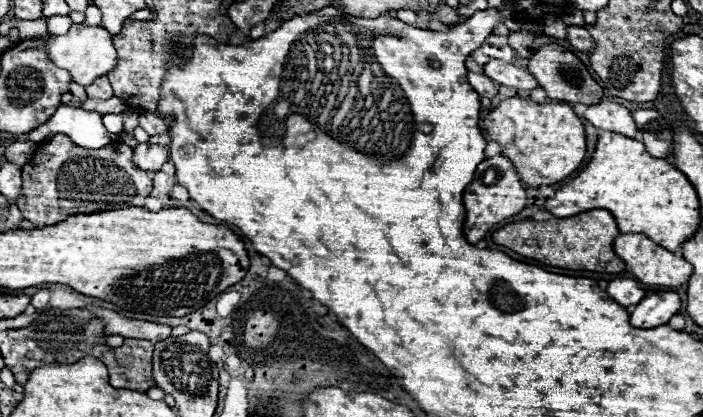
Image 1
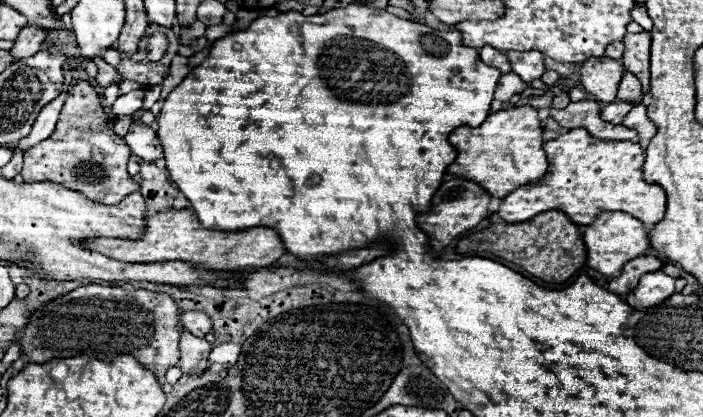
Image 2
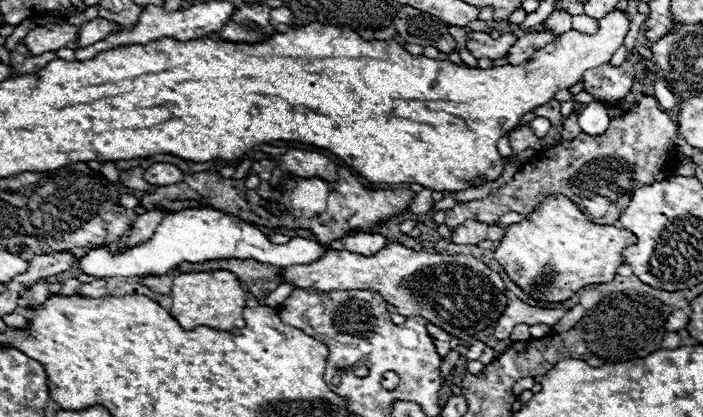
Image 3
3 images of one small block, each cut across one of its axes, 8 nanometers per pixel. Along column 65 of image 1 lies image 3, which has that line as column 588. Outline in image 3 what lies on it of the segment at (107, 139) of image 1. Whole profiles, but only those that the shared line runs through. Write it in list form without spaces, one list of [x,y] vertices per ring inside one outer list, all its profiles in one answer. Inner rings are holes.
[[[590,102],[586,108],[580,110],[578,114],[578,124],[582,128],[582,132],[590,134],[590,136],[600,136],[608,130],[610,126],[610,116],[608,110],[600,104],[600,102]]]

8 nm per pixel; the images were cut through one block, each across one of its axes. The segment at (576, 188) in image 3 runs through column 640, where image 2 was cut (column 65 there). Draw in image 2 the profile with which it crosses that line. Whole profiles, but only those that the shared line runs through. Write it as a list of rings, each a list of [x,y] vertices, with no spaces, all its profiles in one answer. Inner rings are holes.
[[[78,82],[76,86],[70,88],[64,100],[52,136],[24,152],[24,168],[22,168],[24,182],[38,182],[38,180],[60,182],[66,188],[82,192],[86,198],[94,202],[102,204],[122,202],[122,198],[126,198],[140,186],[132,182],[126,170],[128,158],[132,156],[130,148],[126,148],[126,142],[118,138],[108,126],[114,126],[114,120],[108,118],[106,110],[100,106],[100,96],[96,88],[90,86],[88,82]]]

